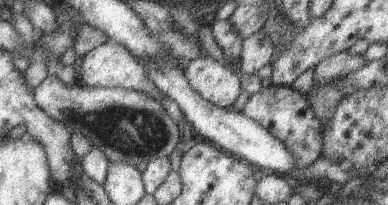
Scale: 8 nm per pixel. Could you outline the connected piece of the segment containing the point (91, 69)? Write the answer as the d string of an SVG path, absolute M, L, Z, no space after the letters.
M107 42L87 52L78 69L77 76L78 82L87 87L123 88L123 90L141 92L159 102L165 99L159 88L149 80L143 66L124 46L117 42Z

